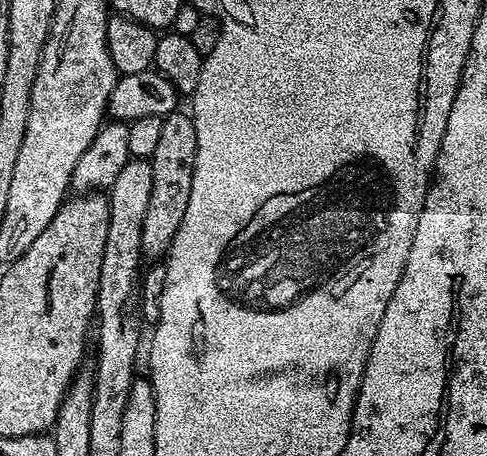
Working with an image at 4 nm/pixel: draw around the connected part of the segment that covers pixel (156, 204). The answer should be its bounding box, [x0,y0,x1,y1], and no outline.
[141,109,197,261]

